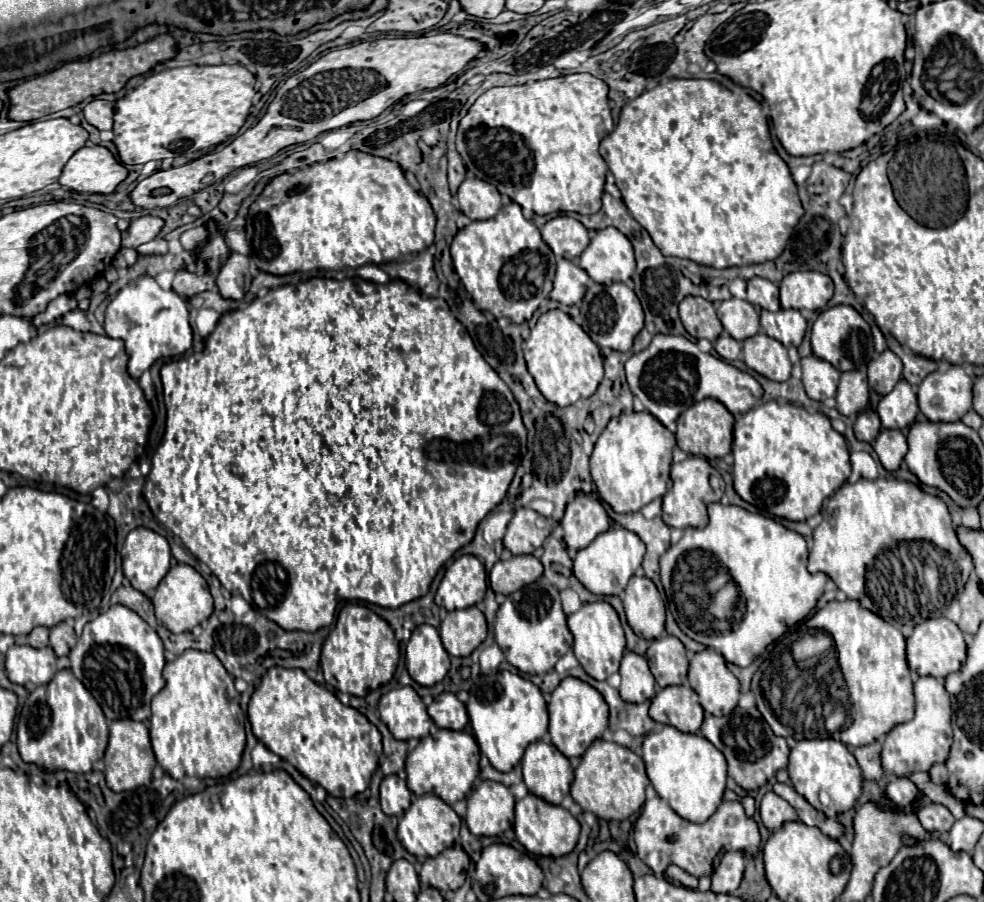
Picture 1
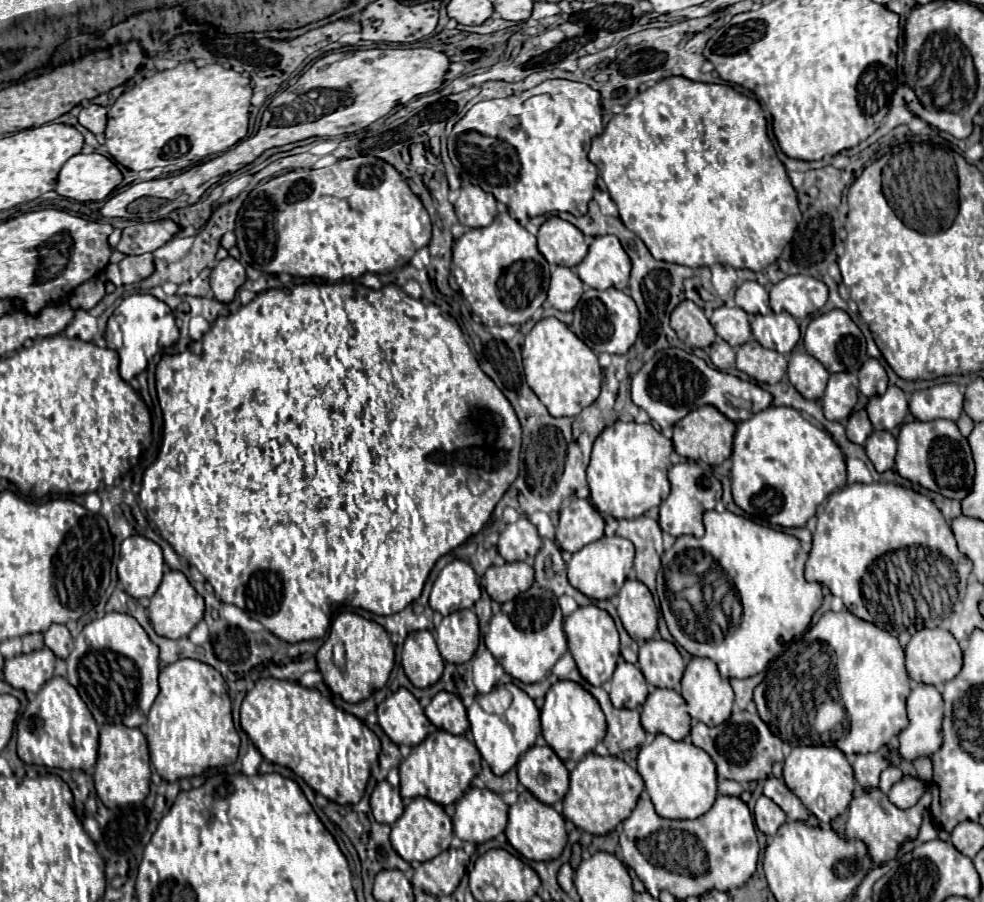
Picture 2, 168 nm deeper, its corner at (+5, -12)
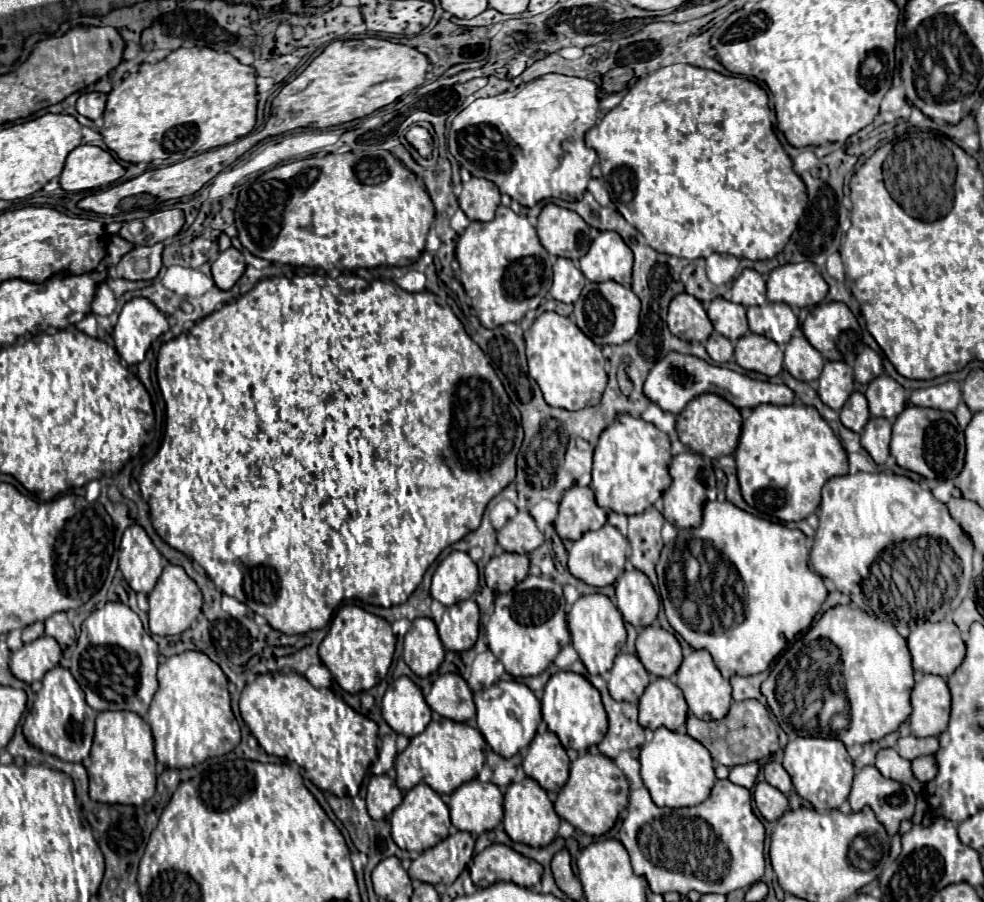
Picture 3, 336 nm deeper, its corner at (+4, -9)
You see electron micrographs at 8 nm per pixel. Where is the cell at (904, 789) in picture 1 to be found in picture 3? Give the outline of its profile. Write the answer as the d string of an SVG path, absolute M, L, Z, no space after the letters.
M918 757L912 761L912 773L920 783L928 783L936 777L938 767L936 767L936 759L932 757Z

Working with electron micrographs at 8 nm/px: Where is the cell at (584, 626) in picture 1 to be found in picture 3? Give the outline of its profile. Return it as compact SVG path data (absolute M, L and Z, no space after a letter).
M582 595L566 615L568 629L572 635L572 645L578 651L582 663L586 665L590 675L604 675L612 669L614 657L626 643L624 619L618 607L606 595Z

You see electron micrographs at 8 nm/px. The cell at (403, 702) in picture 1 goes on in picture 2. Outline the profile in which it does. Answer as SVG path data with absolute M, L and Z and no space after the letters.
M399 688L385 698L385 704L381 702L377 706L377 716L381 728L395 740L395 744L415 746L425 740L431 726L417 698L405 688Z

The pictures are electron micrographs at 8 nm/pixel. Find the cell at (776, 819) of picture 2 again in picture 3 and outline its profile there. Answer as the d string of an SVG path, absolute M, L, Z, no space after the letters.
M758 783L754 789L754 801L756 807L760 811L760 815L766 821L776 821L784 815L784 811L788 809L788 799L774 787L770 787L768 783Z

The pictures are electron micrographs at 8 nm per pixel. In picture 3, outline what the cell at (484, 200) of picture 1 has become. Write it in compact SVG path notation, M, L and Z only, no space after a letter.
M472 177L464 183L458 203L470 221L492 221L496 207L500 205L500 193L494 183Z

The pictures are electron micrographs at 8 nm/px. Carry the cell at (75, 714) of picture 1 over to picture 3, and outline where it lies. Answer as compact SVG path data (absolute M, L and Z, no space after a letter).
M64 667L48 671L42 679L42 689L36 693L36 701L24 721L24 737L30 745L38 747L44 753L60 757L62 761L82 763L90 757L92 737L94 737L96 711L86 703L84 691Z

